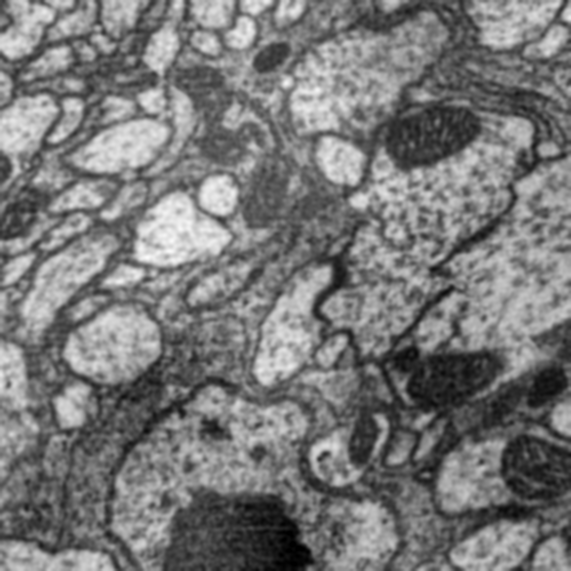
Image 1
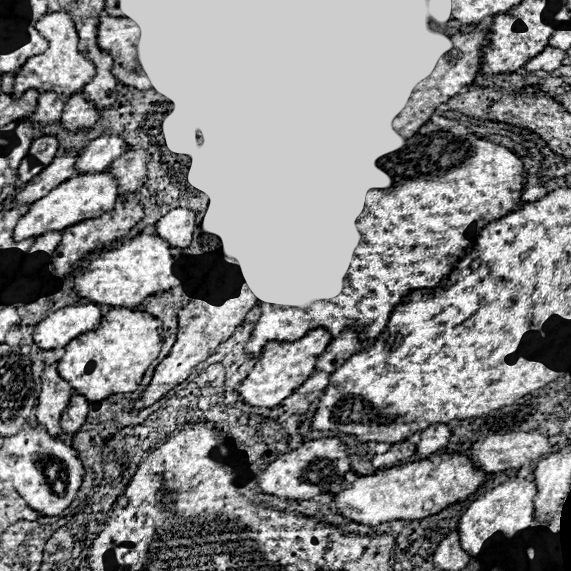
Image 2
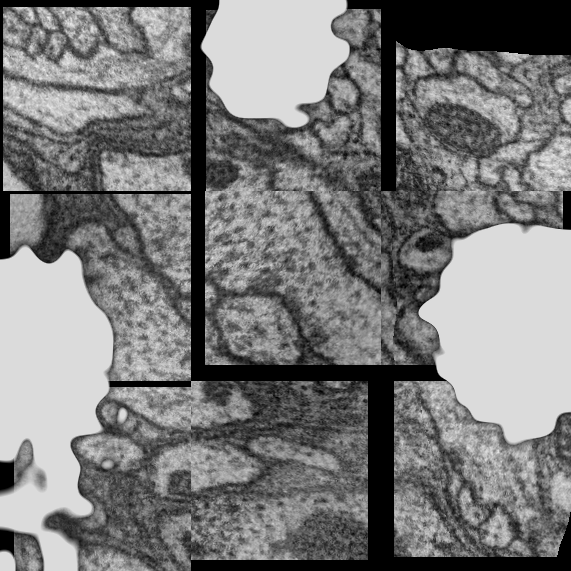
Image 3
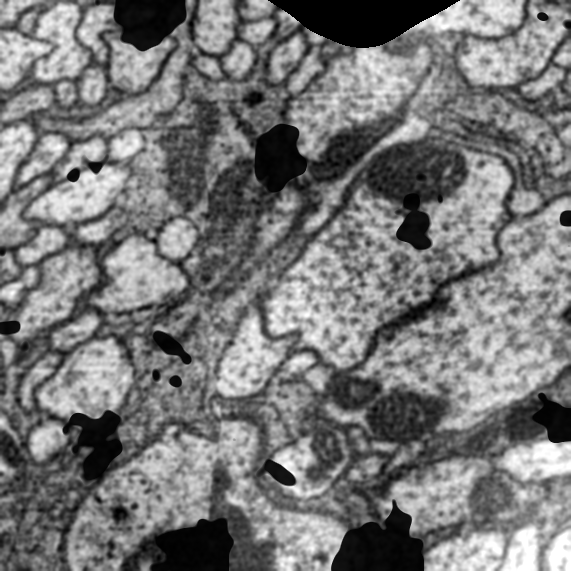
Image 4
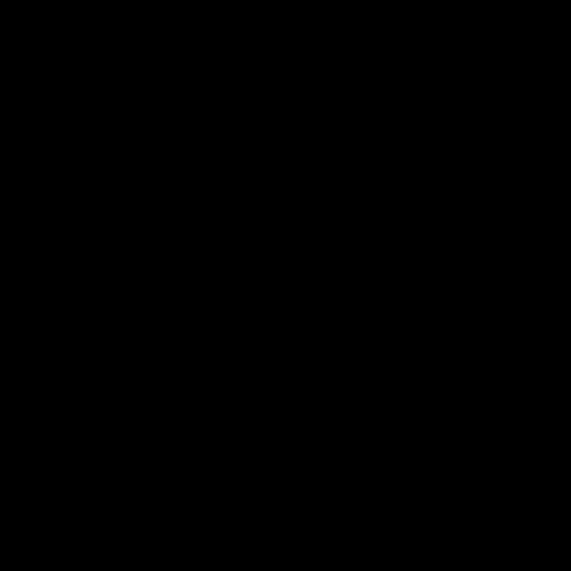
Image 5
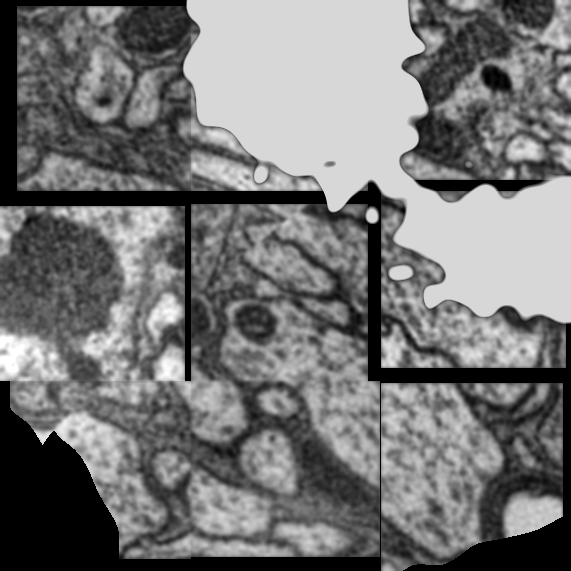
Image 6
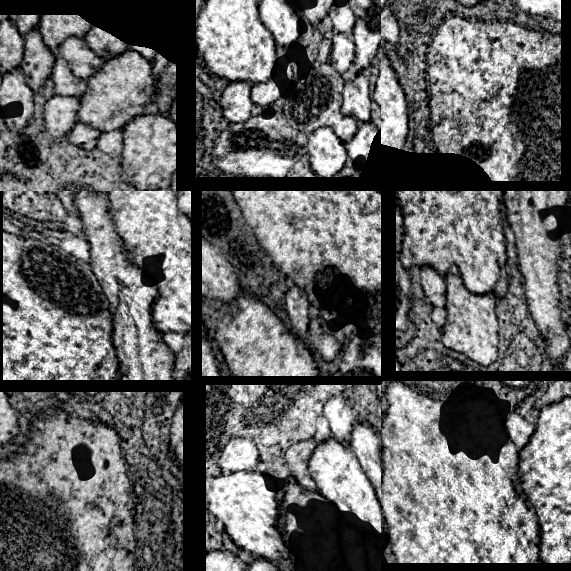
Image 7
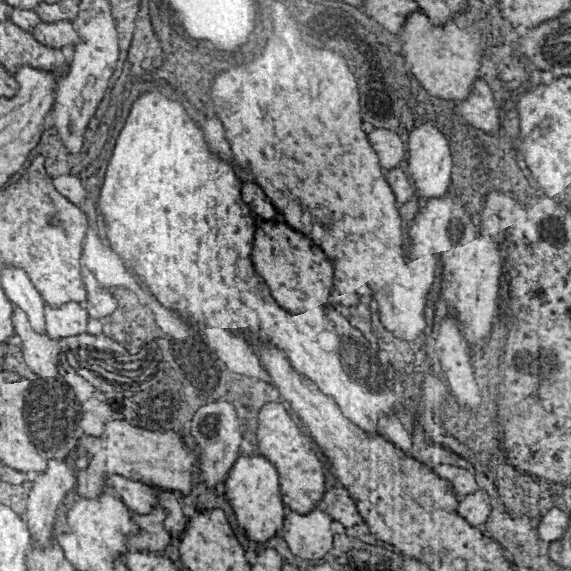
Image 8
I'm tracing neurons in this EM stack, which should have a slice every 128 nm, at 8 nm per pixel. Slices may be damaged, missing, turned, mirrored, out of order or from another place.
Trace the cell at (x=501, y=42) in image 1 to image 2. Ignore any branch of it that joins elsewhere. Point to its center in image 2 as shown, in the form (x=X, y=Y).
(x=515, y=37)

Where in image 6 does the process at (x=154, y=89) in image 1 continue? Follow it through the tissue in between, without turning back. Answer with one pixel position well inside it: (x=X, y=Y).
(x=416, y=12)

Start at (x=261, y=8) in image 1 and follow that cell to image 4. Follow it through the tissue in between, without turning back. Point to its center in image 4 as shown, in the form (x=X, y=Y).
(x=256, y=33)

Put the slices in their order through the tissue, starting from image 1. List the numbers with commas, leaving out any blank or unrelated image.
1, 4, 7, 2, 6, 3, 8

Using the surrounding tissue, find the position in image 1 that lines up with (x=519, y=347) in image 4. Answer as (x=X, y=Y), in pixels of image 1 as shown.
(x=524, y=287)

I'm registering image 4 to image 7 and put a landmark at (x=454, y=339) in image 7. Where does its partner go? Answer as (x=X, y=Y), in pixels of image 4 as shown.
(x=255, y=390)

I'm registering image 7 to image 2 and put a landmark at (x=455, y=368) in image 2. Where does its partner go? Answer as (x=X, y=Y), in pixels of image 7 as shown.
(x=327, y=223)

